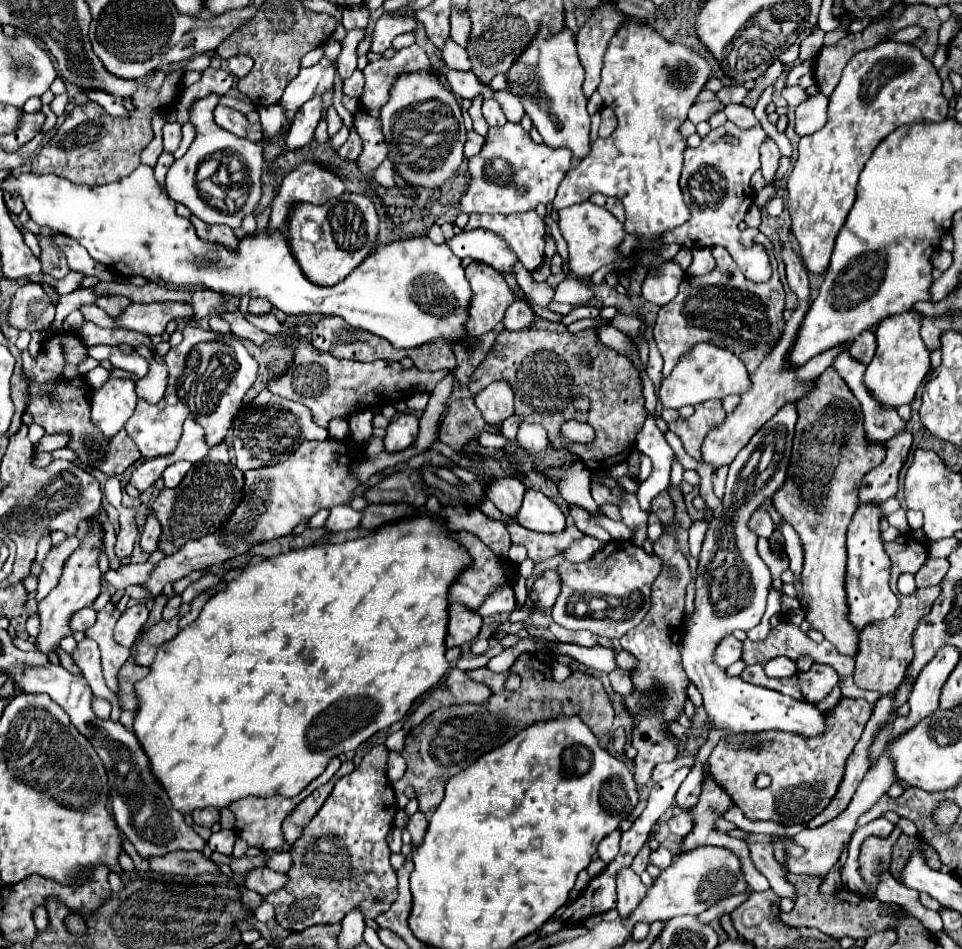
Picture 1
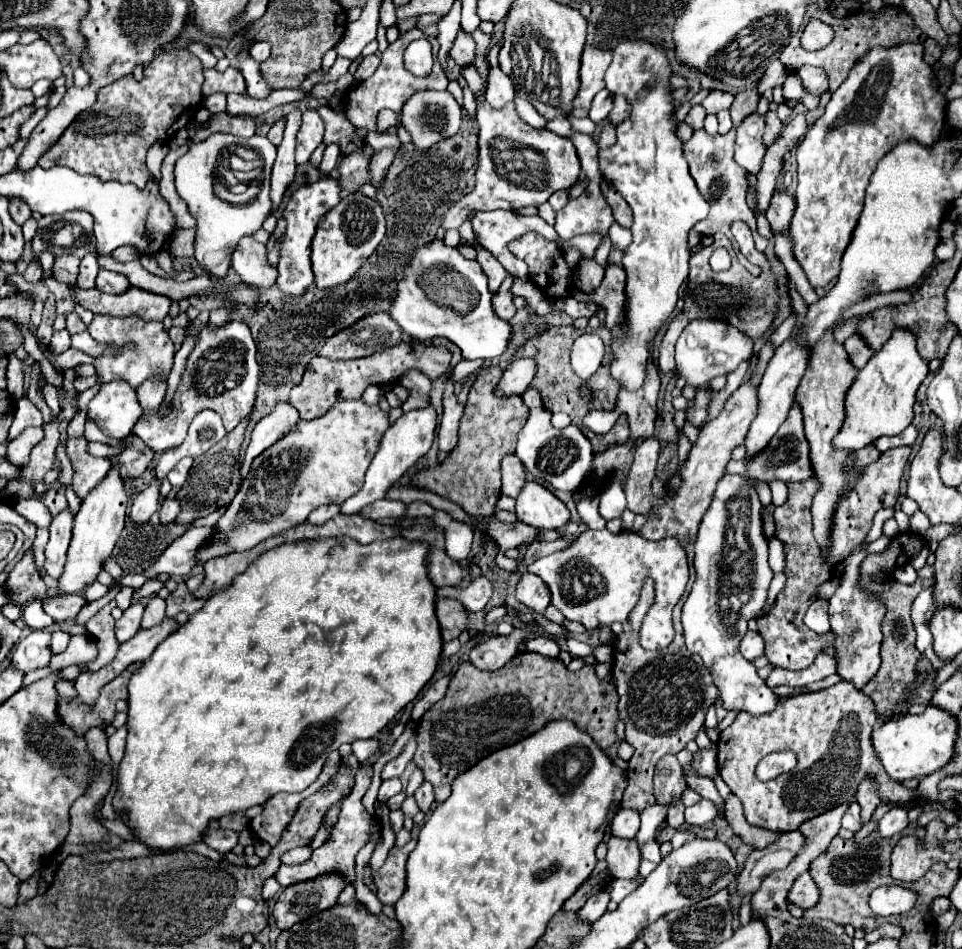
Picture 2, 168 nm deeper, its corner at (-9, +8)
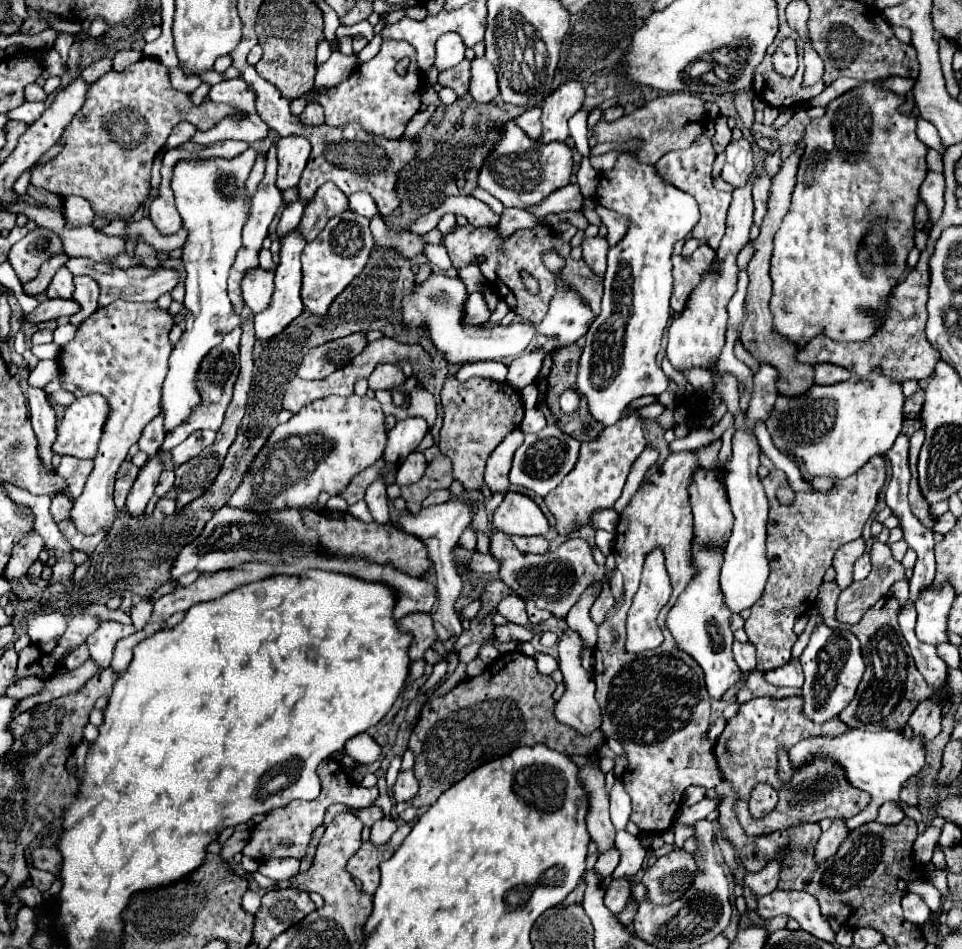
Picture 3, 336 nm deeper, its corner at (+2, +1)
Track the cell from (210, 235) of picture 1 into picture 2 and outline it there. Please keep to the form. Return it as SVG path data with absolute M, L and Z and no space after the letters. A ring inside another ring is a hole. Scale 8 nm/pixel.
M251 236L241 238L237 250L233 250L231 266L245 284L257 288L269 288L277 280L277 270L271 268L267 262L265 244L259 244Z

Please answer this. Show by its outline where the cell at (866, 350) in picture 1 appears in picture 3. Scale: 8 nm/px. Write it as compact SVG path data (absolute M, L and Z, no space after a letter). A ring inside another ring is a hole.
M820 363L814 367L814 381L818 385L834 385L834 383L840 383L840 381L846 381L852 373L848 373L846 369L842 367L836 367L836 365L828 365L828 363Z

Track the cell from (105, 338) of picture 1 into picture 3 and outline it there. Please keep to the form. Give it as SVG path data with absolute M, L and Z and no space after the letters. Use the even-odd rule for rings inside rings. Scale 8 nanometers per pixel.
M112 301L108 307L100 307L92 313L76 331L76 337L60 347L58 355L58 369L62 375L62 389L70 391L74 397L98 393L106 397L110 405L110 417L106 417L106 425L102 429L102 441L98 445L98 453L94 457L94 469L86 481L82 495L74 501L70 519L78 527L78 531L86 535L98 533L102 527L112 525L116 517L116 507L112 501L112 489L116 471L128 455L128 449L140 439L142 429L160 413L160 395L162 395L162 381L168 371L168 355L172 343L168 339L170 329L174 327L174 315L168 309L160 309L158 303L134 303L134 301Z

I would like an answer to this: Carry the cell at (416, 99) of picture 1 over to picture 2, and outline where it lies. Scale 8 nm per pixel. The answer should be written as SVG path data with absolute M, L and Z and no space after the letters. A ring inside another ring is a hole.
M447 90L417 92L405 102L401 110L401 126L411 134L411 142L413 146L417 146L417 150L427 150L435 142L441 142L441 138L449 138L457 134L457 130L461 128L461 120L463 120L463 108Z

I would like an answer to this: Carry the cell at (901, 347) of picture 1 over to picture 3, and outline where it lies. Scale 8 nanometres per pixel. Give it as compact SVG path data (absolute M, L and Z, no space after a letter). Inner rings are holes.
M878 369L870 373L868 381L858 381L856 375L852 375L844 383L836 385L814 385L806 391L802 397L786 397L778 395L774 409L770 411L766 419L768 433L772 437L772 443L776 449L788 457L796 457L802 461L800 473L804 481L812 481L816 477L828 477L828 479L842 479L848 475L854 475L862 465L874 457L874 455L886 455L886 451L894 445L896 437L902 429L902 407L904 407L904 395L902 387L892 381L890 377L882 375Z

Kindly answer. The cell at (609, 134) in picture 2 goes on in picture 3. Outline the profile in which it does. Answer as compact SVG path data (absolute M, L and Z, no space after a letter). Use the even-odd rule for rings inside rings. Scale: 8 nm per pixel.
M608 151L608 153L602 153L602 155L596 155L596 157L590 157L590 165L596 169L596 171L610 171L614 167L618 159L618 151Z

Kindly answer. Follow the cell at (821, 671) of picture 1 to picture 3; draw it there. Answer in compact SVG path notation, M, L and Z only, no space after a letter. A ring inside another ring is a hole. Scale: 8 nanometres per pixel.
M792 659L788 665L768 671L766 681L776 685L776 687L800 687L804 683L804 673L802 673L802 665L798 659Z

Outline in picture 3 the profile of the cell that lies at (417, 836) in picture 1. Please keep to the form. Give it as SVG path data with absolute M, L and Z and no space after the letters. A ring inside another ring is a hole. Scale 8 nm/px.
M400 771L398 779L394 783L394 799L396 801L408 801L418 793L418 781L414 777L414 771Z

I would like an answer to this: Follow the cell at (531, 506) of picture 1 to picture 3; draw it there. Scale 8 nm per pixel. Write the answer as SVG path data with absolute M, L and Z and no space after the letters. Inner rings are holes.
M508 493L504 497L492 515L492 523L508 535L546 535L550 529L538 505L520 493Z

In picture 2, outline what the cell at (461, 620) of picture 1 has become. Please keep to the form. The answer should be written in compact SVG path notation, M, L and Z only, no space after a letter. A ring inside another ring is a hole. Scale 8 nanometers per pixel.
M437 598L437 618L441 624L443 640L455 640L463 630L467 630L467 610L461 602L453 598Z

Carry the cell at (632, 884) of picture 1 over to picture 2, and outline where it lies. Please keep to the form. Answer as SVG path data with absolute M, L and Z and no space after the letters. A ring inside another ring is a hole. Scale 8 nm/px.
M611 836L607 846L609 846L609 852L607 852L609 872L615 878L637 880L639 878L639 862L641 862L637 842L635 840L621 840L621 838Z

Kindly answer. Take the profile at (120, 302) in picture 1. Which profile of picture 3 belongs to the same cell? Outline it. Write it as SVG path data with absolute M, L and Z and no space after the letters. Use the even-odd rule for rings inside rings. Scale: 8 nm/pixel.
M86 275L74 277L74 285L76 285L74 301L78 299L82 309L80 309L80 313L70 317L70 323L78 327L98 309L100 289L98 289L98 283L92 277L86 277Z

